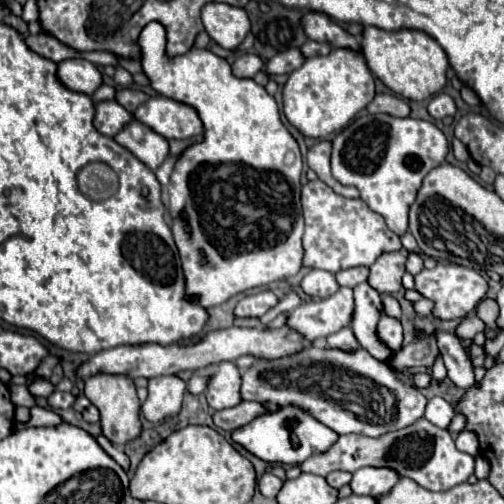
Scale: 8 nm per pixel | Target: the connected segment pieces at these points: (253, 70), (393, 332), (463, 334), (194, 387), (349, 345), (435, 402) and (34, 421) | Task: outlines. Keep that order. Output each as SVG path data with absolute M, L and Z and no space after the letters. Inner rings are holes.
M241 54L231 64L231 70L237 78L253 78L263 68L263 60L257 54Z
M383 314L379 324L377 324L377 336L393 352L397 352L403 346L403 328L401 328L401 322L391 318L391 316L387 316L387 314Z
M471 314L471 316L467 316L461 324L459 324L459 328L457 328L457 336L459 338L473 338L477 332L483 332L485 330L485 324L483 324L483 320L479 320L475 314Z
M195 374L189 382L187 382L187 388L189 392L193 394L201 394L207 390L207 384L209 384L209 376L207 374Z
M349 326L341 328L339 332L327 336L327 346L343 346L343 350L355 350L355 346L359 346L353 330Z
M443 398L429 400L427 410L425 410L425 418L429 422L433 422L439 428L449 428L453 416L455 416L455 408L447 400L443 400Z
M39 406L31 408L31 418L27 422L15 422L13 430L23 430L25 426L57 426L61 424L61 418L53 410L45 410Z

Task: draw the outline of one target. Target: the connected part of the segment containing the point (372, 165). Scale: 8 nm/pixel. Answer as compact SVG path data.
M361 114L345 130L341 130L331 140L331 144L333 144L333 152L331 152L333 178L345 186L355 186L361 192L361 200L365 200L373 212L381 214L389 230L393 230L397 236L403 236L409 230L409 208L417 198L423 178L433 168L445 164L449 152L449 142L445 134L433 122L417 120L411 116L397 118L391 114Z

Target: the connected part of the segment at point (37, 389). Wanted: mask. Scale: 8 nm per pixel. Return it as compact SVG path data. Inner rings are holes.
M33 380L31 384L27 384L27 390L37 398L37 396L51 394L51 390L55 390L55 386L49 380Z

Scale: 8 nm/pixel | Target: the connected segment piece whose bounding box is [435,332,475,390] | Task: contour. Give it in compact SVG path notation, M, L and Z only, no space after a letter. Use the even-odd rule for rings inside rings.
M437 332L435 340L437 340L439 352L443 356L447 374L453 380L453 384L463 388L463 390L471 388L475 384L473 364L469 362L459 338L455 334L449 334L449 332Z

